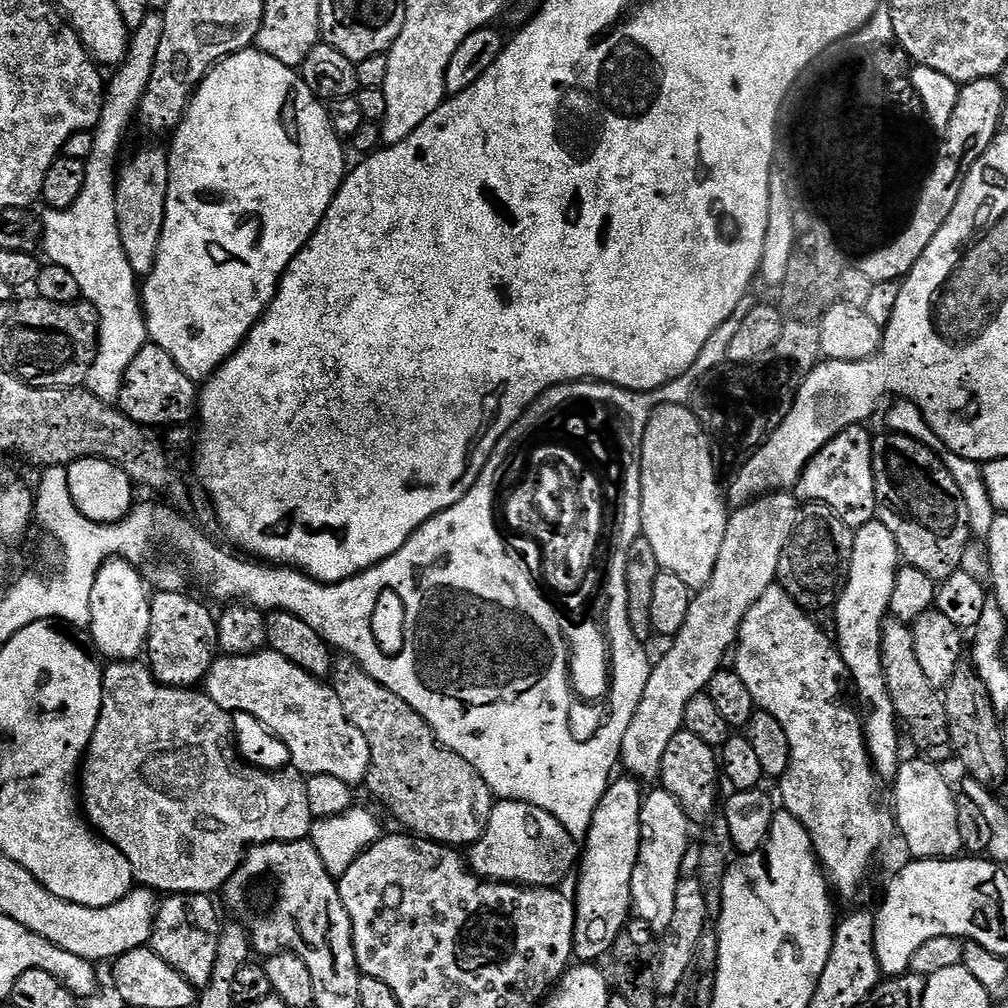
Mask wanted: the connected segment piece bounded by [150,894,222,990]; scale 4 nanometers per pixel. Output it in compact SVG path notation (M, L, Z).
M192 894L187 897L188 905L184 908L184 917L173 928L157 927L153 931L150 947L178 974L185 976L197 990L203 990L214 974L214 962L218 958L218 942L222 919L212 905L213 897L208 894Z

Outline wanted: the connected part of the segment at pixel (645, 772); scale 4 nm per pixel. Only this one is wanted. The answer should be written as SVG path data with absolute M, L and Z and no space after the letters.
M785 490L783 492L769 492L766 496L761 496L759 500L754 500L747 504L744 508L737 508L729 515L728 526L726 528L726 538L722 540L722 551L718 554L718 562L714 566L714 574L710 578L708 587L701 588L692 597L692 605L690 606L690 614L686 614L686 626L682 626L682 630L671 641L672 649L661 658L660 661L655 661L654 667L649 671L648 681L646 682L646 690L642 694L642 698L638 702L638 710L634 714L634 718L630 718L630 726L626 726L626 734L624 741L620 747L620 760L622 761L622 768L625 768L629 777L635 778L641 782L647 780L660 780L660 772L662 770L662 760L666 758L666 746L670 746L670 742L674 738L674 734L678 734L684 728L684 719L686 718L686 706L690 706L690 702L698 693L707 689L710 678L714 678L714 674L720 671L720 663L722 662L722 654L725 649L728 649L731 644L737 643L740 635L740 627L746 618L746 614L754 606L754 602L758 602L758 598L762 598L762 594L766 594L768 588L773 587L777 583L776 575L778 574L778 562L782 550L786 546L786 542L790 538L790 534L794 530L794 522L796 521L796 514L798 511L798 501L791 491Z

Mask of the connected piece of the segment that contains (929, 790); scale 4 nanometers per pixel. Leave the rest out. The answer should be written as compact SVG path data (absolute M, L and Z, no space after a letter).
M927 758L905 759L896 772L894 815L899 835L917 860L951 860L961 855L964 843L958 822L957 793L937 765Z

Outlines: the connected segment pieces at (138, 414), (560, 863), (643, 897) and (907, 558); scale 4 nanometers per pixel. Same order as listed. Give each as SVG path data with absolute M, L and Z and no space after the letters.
M149 342L138 351L125 371L118 407L135 424L148 430L169 430L180 425L191 425L198 412L198 384L182 374L166 350Z
M500 800L493 803L492 817L486 826L484 836L471 845L466 860L473 872L486 880L499 880L506 884L522 884L530 888L556 888L568 875L573 875L578 864L577 841L549 812L539 811L533 804L517 800Z
M663 788L645 795L640 811L640 846L634 877L631 879L633 907L637 917L646 923L655 935L668 931L674 918L674 902L677 900L677 886L680 883L682 860L690 843L688 832L691 823L681 804Z
M877 435L872 441L876 519L882 521L894 538L907 567L922 570L922 574L930 574L930 578L937 582L948 580L955 572L961 571L962 556L974 536L966 498L962 498L962 490L958 490L958 482L950 478L950 470L946 470L946 466L942 466L940 459L926 446L908 436L883 435Z

